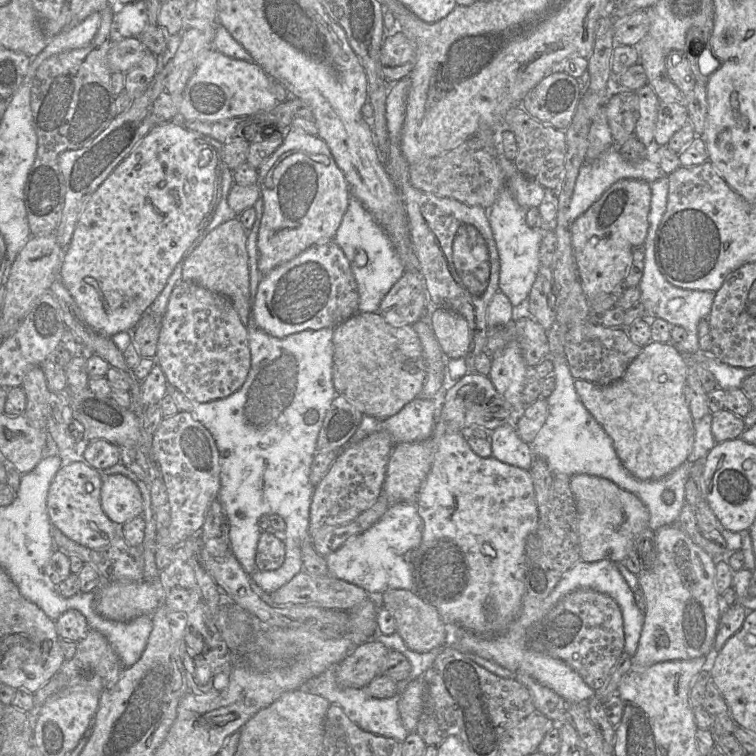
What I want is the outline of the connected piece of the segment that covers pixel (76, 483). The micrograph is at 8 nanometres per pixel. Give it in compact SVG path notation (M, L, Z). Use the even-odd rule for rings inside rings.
M85 462L61 466L48 491L47 510L53 527L71 540L91 549L108 545L121 533L121 526L112 522L101 506L102 473Z

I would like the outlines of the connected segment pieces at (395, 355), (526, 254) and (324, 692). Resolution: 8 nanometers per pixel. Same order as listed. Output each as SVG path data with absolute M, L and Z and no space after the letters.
M356 312L333 328L332 380L337 395L345 396L364 416L386 419L420 396L427 371L423 349L412 325L393 326L378 313Z
M507 186L502 189L495 203L488 210L489 223L499 255L499 290L507 296L511 305L517 310L526 303L541 265L538 249L547 229L545 225L540 228L530 228L526 223L526 211L527 209L516 202Z
M336 666L329 667L319 676L310 679L304 688L326 698L330 704L342 707L346 716L361 729L377 735L403 741L409 734L404 727L398 710L399 694L388 698L374 698L364 688L344 688L336 680Z

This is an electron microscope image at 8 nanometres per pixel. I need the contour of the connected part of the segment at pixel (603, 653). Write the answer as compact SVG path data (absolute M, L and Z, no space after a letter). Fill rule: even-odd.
M592 589L564 595L526 634L526 647L568 664L594 691L600 689L624 652L623 618L617 602Z

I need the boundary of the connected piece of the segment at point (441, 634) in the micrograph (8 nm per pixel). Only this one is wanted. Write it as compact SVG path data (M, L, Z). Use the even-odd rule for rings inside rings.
M387 590L381 595L381 606L387 608L393 614L396 621L396 632L409 649L416 652L427 652L445 645L445 621L435 607L423 601L413 590Z

